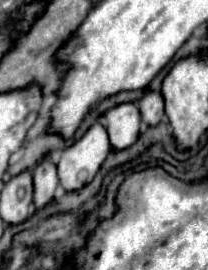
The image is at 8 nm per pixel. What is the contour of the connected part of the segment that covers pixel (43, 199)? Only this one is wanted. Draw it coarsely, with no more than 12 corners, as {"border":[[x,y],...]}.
{"border":[[45,158],[33,172],[33,204],[37,210],[51,202],[59,184],[57,168]]}

